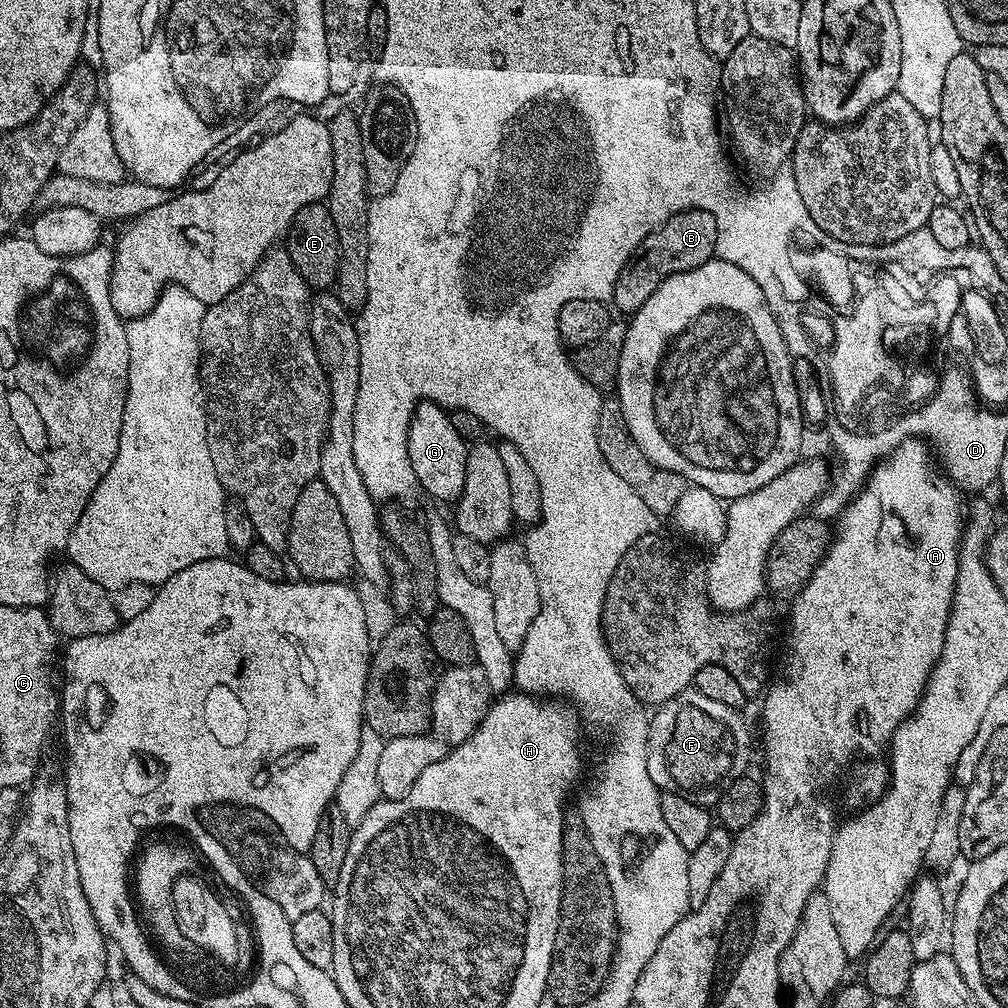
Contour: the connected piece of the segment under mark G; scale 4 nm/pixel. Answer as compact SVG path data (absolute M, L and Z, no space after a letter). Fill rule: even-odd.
M422 400L412 411L408 427L408 457L414 466L416 483L436 500L455 502L466 486L466 458L469 445L454 430L449 413L431 400Z

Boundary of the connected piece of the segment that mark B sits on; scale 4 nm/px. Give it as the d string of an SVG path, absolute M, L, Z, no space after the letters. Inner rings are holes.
M688 208L669 220L665 220L659 228L653 228L648 235L635 245L632 257L624 262L616 273L611 303L616 304L620 312L635 314L639 308L658 290L658 286L666 278L679 272L694 270L717 255L716 241L720 235L714 222L714 214L701 208Z

